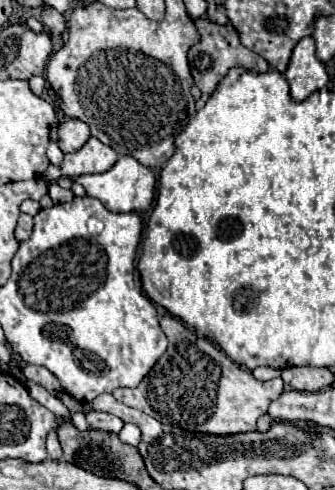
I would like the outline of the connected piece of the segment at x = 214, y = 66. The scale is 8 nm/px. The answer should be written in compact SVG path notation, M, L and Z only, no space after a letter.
M199 17L199 19L195 19L195 27L197 27L197 33L199 33L199 41L189 49L187 57L189 57L189 67L191 67L191 73L193 73L195 85L203 91L205 97L209 97L215 91L217 83L227 75L227 71L231 67L245 67L245 69L253 69L253 71L259 71L259 73L269 71L269 63L261 55L249 51L239 41L239 35L237 35L237 31L231 23L221 27L221 25L213 23L205 17Z

